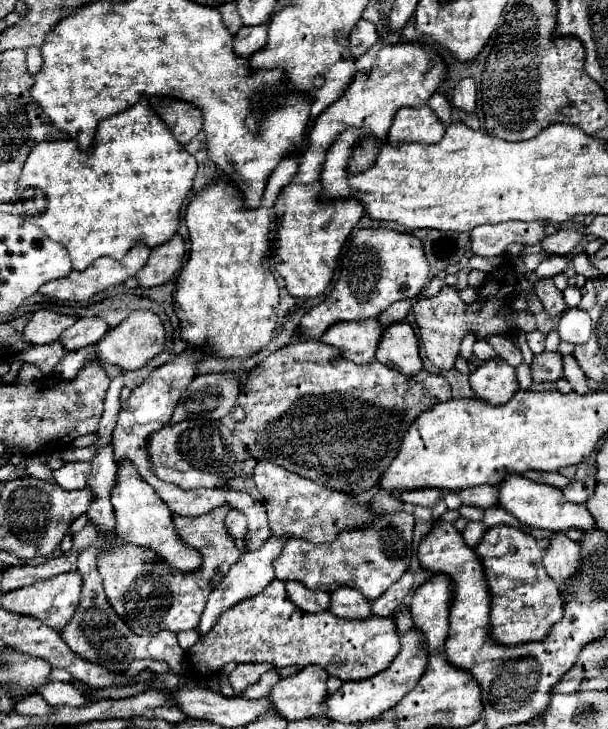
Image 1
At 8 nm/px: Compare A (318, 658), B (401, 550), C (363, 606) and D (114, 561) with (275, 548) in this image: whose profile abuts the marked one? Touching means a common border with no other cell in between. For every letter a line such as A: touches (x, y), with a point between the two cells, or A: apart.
A: touches (237, 602)
B: touches (277, 558)
C: apart
D: touches (214, 587)

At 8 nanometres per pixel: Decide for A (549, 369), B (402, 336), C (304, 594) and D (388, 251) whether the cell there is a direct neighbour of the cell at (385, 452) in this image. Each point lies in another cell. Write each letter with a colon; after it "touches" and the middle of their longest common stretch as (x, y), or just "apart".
A: apart
B: touches (397, 370)
C: apart
D: touches (309, 339)

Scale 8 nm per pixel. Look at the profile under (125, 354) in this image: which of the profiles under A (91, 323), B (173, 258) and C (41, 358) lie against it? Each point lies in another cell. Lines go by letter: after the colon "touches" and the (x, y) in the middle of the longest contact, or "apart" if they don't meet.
A: touches (91, 344)
B: apart
C: touches (59, 362)

